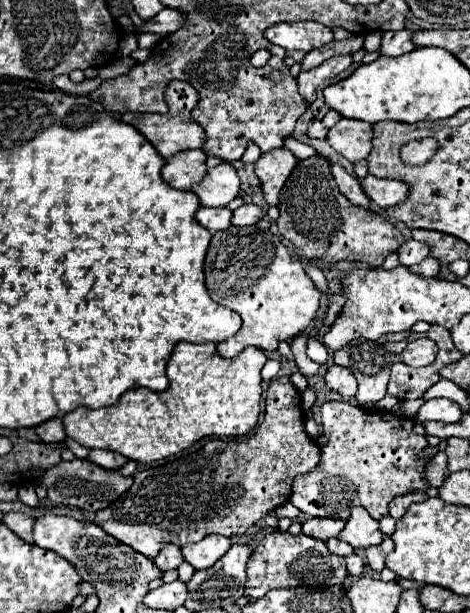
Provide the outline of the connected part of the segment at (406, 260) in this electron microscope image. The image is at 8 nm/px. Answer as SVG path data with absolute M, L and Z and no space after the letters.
M409 239L397 249L397 255L399 255L401 265L411 267L411 265L423 261L425 257L429 257L429 245L421 243L421 241L415 241L415 239Z

